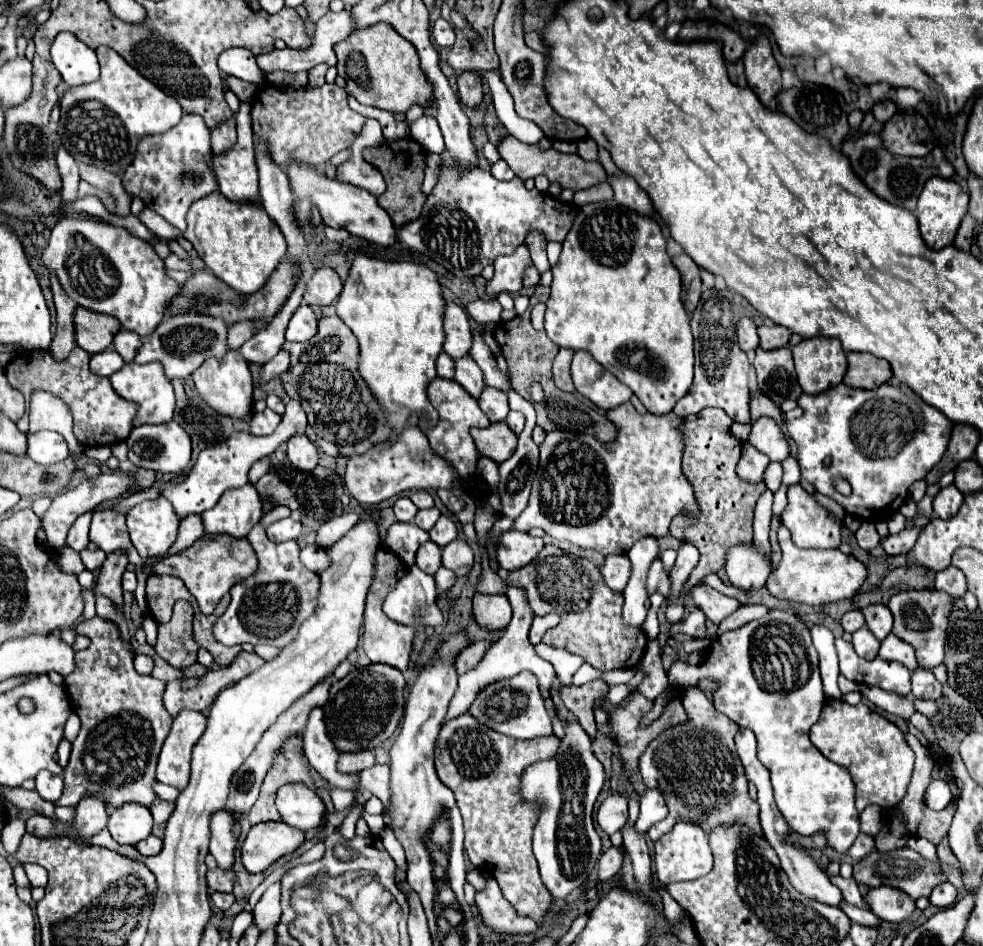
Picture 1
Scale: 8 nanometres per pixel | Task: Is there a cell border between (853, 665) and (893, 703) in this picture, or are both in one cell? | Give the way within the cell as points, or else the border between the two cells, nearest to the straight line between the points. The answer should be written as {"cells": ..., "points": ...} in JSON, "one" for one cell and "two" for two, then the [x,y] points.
{"cells":"two","points":[[859,685],[877,686],[878,688],[882,688],[882,690],[887,690],[888,692],[893,692],[904,697]]}

